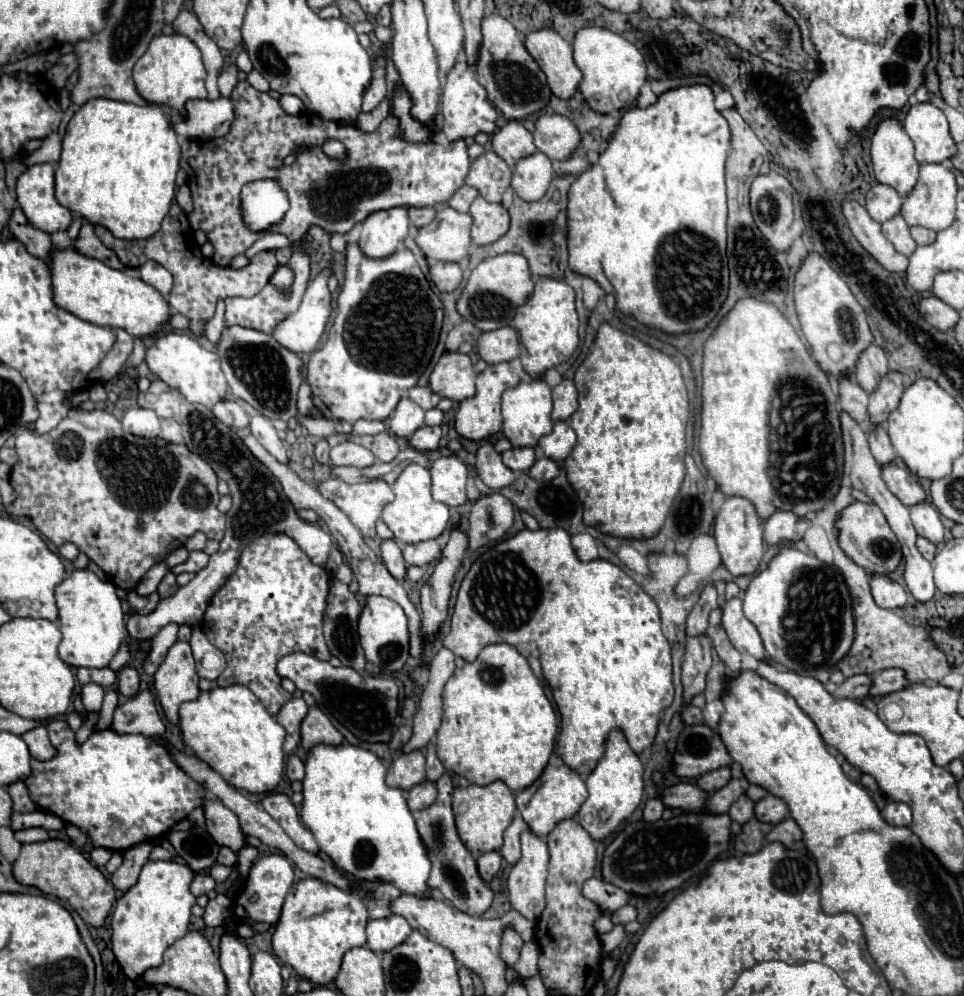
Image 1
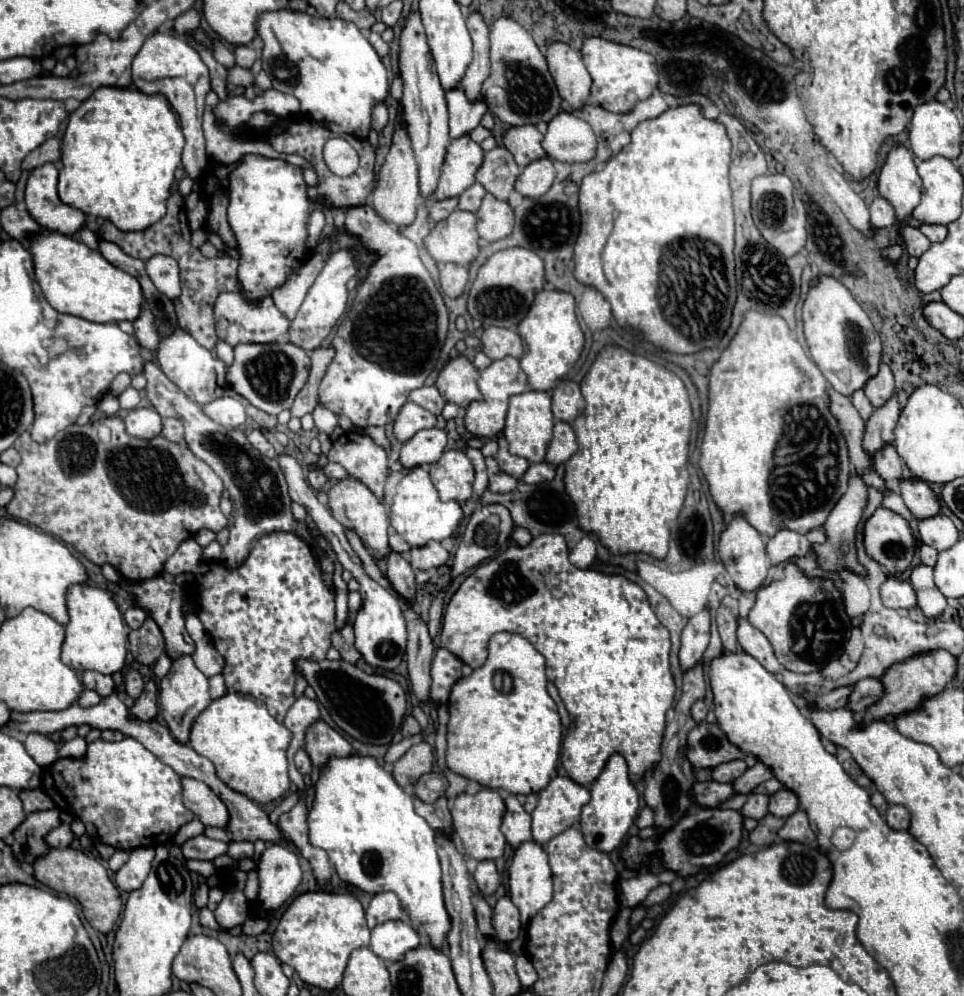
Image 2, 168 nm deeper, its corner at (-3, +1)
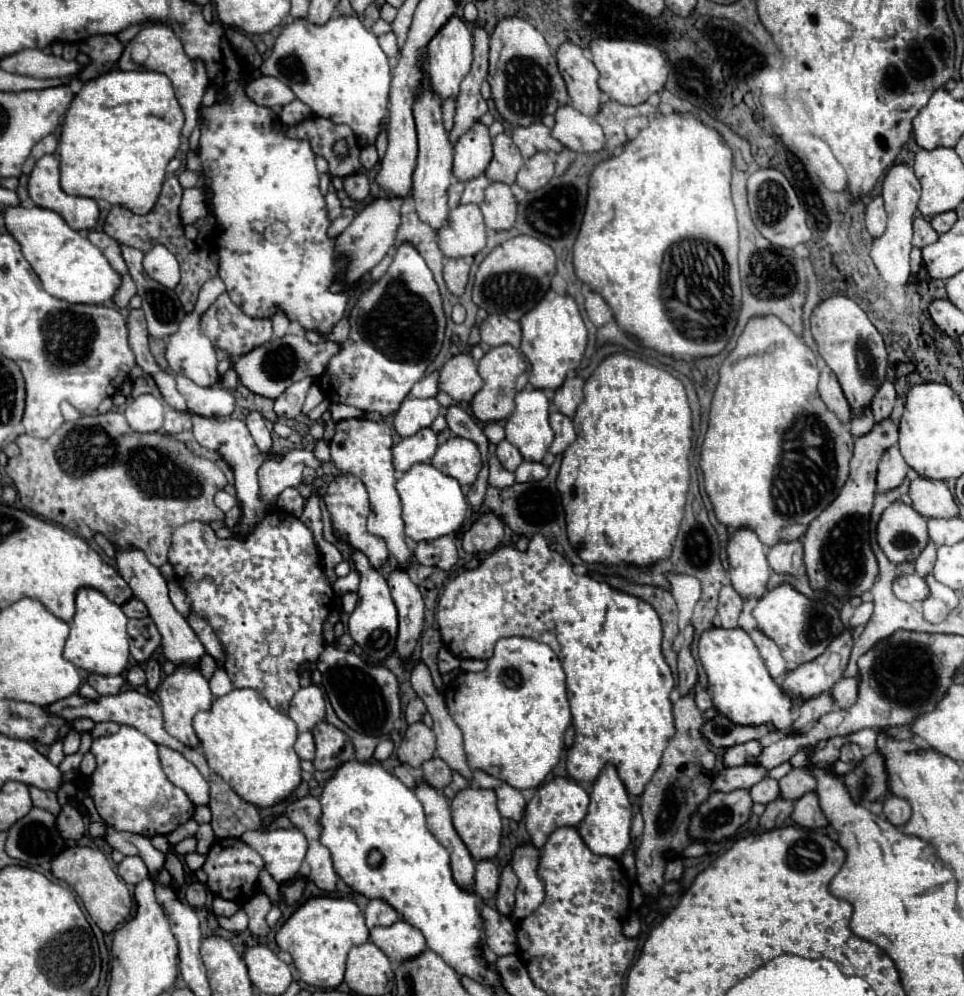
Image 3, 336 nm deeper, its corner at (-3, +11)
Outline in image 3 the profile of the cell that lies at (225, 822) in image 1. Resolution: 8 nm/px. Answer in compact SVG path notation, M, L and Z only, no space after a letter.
M158 745L158 755L166 777L174 785L180 785L194 805L208 805L208 781L204 781L200 771L184 755L180 755L180 751L170 747Z

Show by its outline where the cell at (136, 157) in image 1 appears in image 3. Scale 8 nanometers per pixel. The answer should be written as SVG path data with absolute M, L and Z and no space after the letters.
M110 69L104 75L98 75L90 81L86 81L84 87L78 91L78 95L72 99L70 109L66 113L66 119L64 119L64 125L62 125L62 135L60 135L60 145L58 145L60 147L60 183L62 183L62 189L68 195L106 199L112 205L122 205L134 213L148 213L148 209L152 209L152 205L156 203L156 197L160 195L166 165L176 155L176 151L180 147L180 131L182 131L183 126L184 114L175 97L172 83L164 73L154 73L154 71L130 71L130 73L126 73L120 69Z

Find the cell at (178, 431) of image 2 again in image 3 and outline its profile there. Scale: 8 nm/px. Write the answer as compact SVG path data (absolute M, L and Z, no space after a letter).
M168 409L166 411L166 423L164 423L164 431L168 435L176 435L182 431L182 413L176 409Z

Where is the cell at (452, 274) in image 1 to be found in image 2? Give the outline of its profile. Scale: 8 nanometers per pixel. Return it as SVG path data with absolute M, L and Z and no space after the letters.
M446 263L440 267L440 285L448 297L452 299L460 297L466 283L468 283L468 267L456 263Z

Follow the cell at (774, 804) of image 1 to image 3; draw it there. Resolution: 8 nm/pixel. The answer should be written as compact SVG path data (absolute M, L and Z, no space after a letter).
M802 767L802 769L792 769L786 777L780 779L780 791L782 797L788 801L796 801L802 795L806 795L808 791L816 789L816 779L810 773L810 767Z

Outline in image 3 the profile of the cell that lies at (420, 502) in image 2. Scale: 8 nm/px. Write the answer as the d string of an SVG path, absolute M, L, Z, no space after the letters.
M422 463L406 471L396 481L396 489L402 499L402 519L406 525L406 535L416 543L434 541L462 527L469 505L465 494L460 489L460 483L454 477L440 473L436 467L428 463Z

